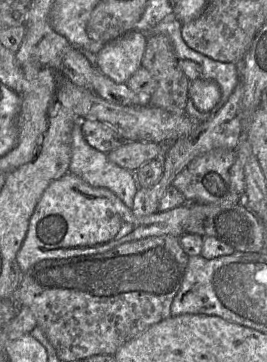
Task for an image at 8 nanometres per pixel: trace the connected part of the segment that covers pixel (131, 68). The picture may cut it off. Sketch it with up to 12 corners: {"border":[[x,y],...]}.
{"border":[[134,30],[105,44],[97,69],[126,84],[141,67],[146,41]]}

